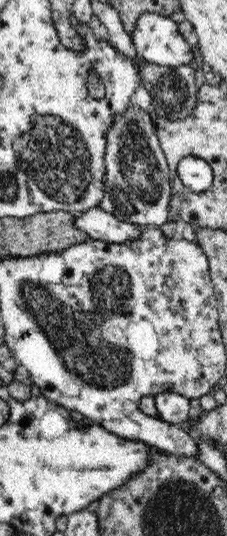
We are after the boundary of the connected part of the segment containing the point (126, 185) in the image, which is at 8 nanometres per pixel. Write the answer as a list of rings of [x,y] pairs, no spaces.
[[[134,102],[107,132],[105,144],[106,190],[100,208],[123,222],[144,228],[163,226],[169,220],[169,202],[173,197],[168,162],[160,147],[154,116]]]

